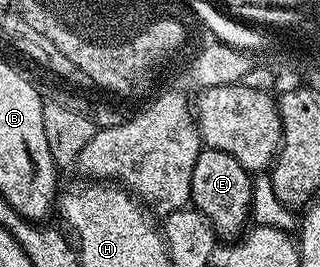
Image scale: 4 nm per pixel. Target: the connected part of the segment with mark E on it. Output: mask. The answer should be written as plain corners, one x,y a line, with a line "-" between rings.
205,147
194,162
194,176
190,178
192,191
191,207
201,212
216,229
220,238
236,238
245,231
248,220
248,207
252,204
253,177
230,154
222,150

